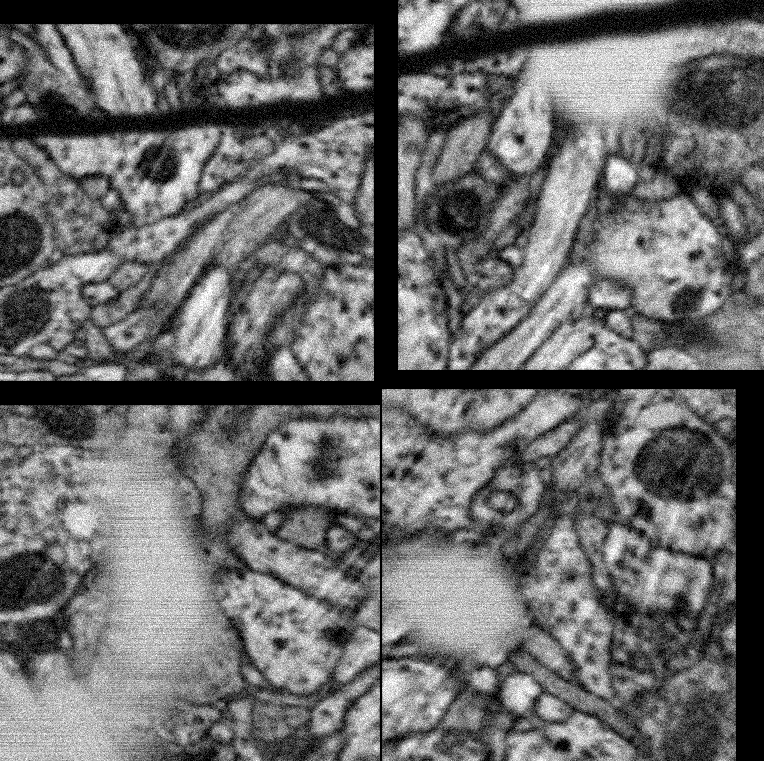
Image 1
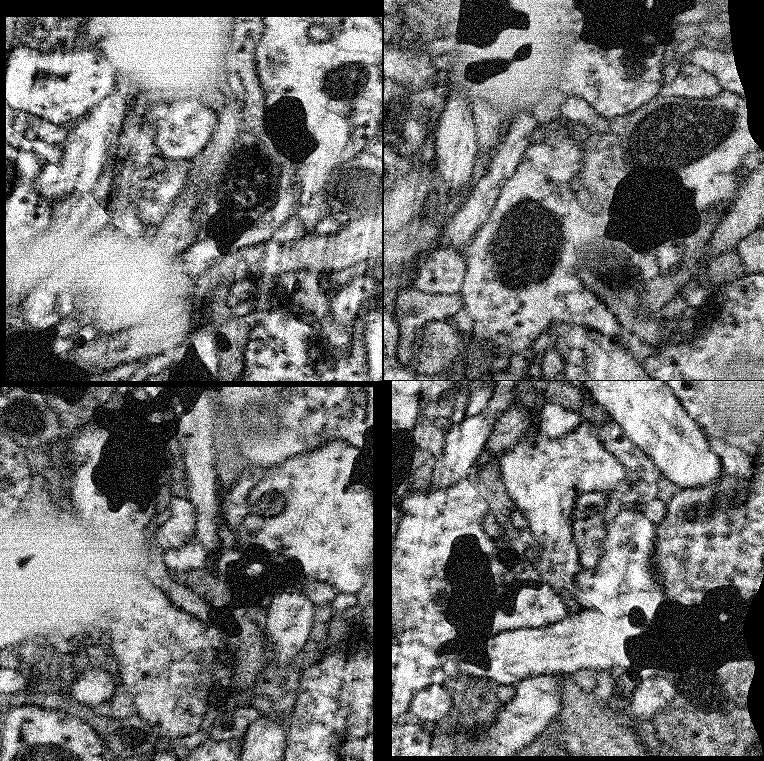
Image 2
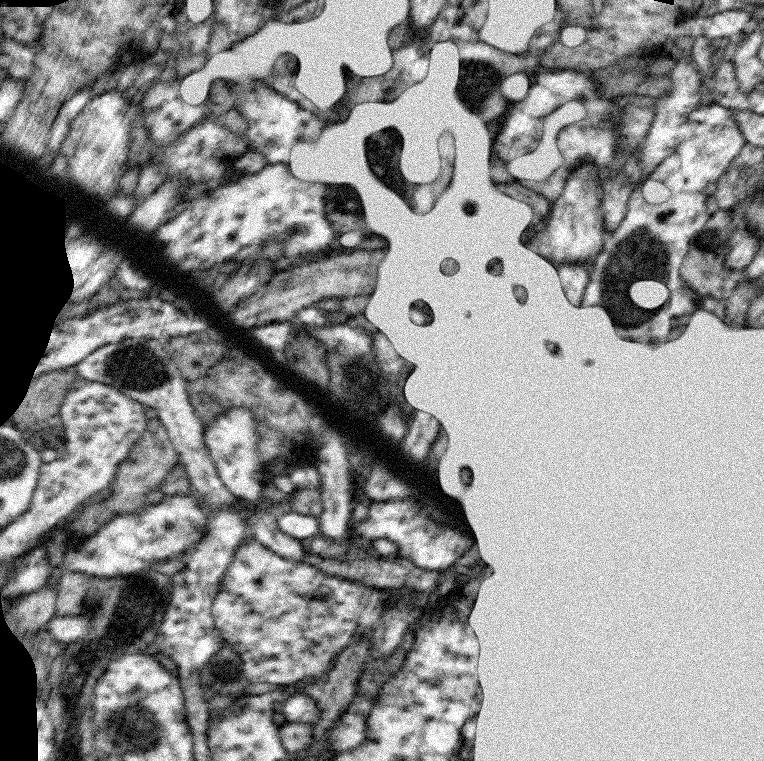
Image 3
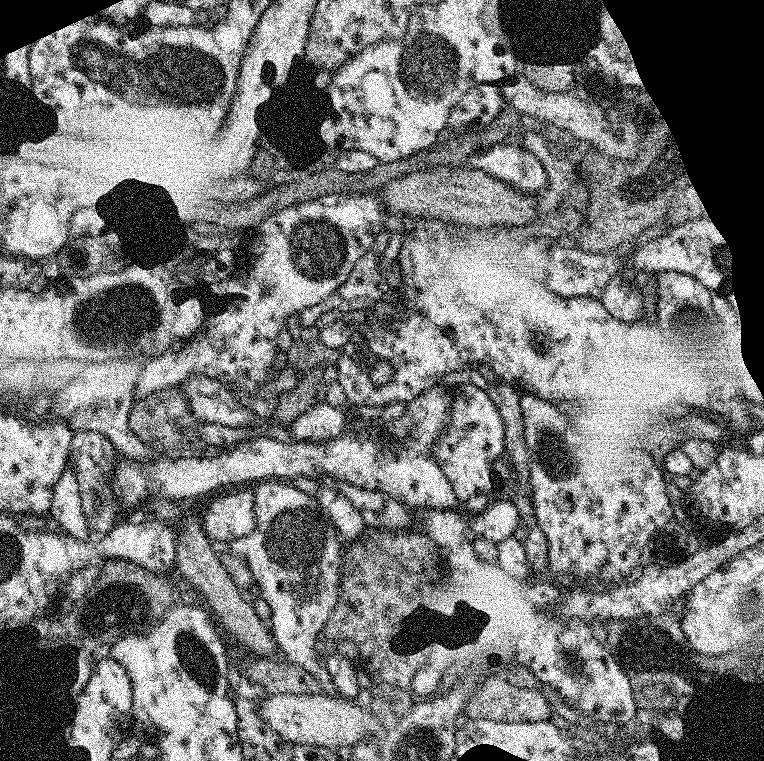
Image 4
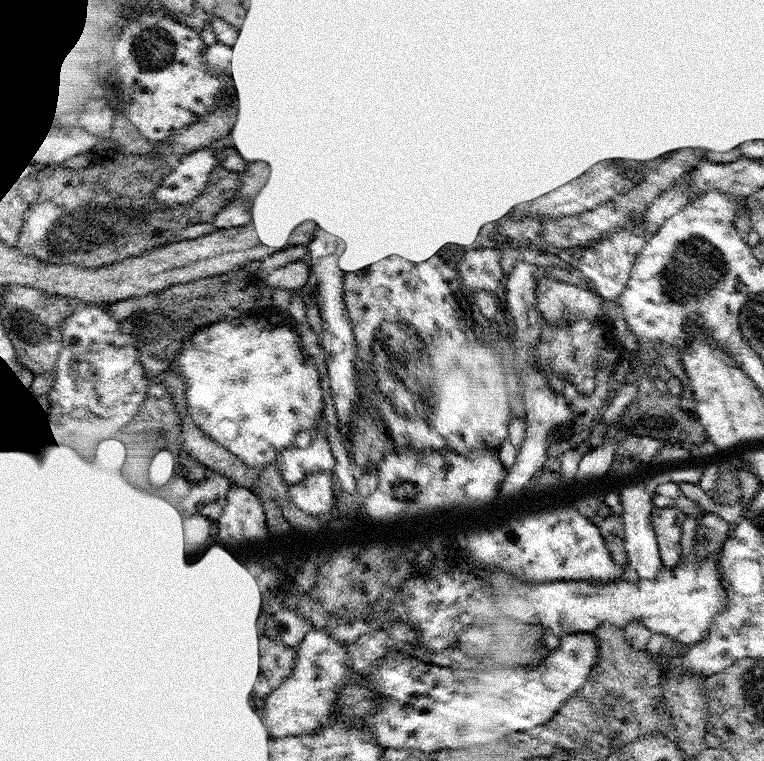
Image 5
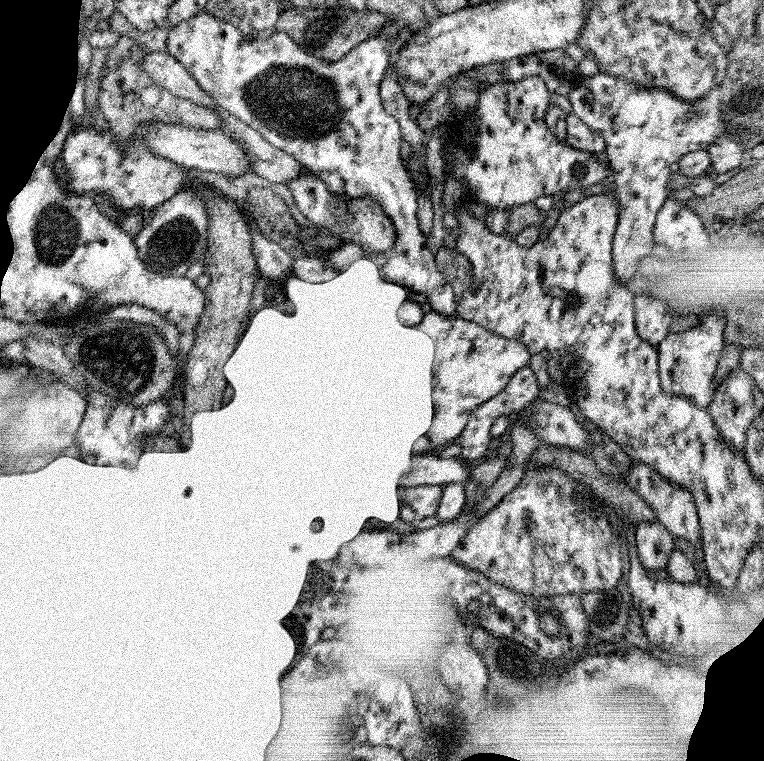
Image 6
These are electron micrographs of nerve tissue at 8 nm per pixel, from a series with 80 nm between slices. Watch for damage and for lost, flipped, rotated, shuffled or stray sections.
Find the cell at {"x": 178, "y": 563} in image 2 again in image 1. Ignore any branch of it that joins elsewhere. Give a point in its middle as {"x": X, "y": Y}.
{"x": 518, "y": 689}

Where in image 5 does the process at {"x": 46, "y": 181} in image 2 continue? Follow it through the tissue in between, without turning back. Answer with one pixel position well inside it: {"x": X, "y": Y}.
{"x": 220, "y": 59}

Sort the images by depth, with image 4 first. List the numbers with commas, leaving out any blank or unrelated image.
4, 3, 6, 2, 5, 1

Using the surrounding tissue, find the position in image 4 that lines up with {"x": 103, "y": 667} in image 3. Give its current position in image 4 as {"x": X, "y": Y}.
{"x": 705, "y": 658}

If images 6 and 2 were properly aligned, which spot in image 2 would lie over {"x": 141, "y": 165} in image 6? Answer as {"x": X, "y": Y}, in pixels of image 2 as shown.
{"x": 427, "y": 120}

